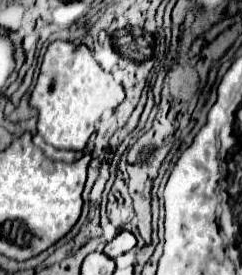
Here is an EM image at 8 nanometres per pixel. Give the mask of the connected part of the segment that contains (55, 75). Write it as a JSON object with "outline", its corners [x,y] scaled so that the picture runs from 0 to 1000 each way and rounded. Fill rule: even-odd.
{"outline":[[[281,149],[207,156],[132,331],[124,382],[157,396],[157,491],[231,542],[339,549],[388,484],[388,447],[438,396],[479,396],[512,367],[512,324],[438,265],[355,164],[306,171]]]}

